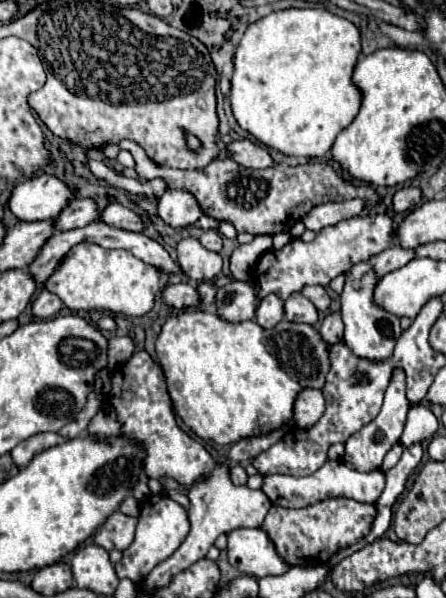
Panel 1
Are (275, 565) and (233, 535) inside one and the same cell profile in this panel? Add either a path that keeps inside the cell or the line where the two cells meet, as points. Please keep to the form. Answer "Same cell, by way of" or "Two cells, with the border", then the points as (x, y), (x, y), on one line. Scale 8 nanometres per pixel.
Same cell, by way of (254, 550)

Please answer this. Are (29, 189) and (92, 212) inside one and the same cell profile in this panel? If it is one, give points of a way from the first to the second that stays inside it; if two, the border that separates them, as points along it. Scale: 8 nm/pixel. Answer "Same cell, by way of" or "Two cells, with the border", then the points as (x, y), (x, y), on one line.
Two cells, with the border (54, 221), (58, 217), (58, 214), (61, 214), (61, 211), (68, 205), (68, 202), (73, 197), (76, 196)

